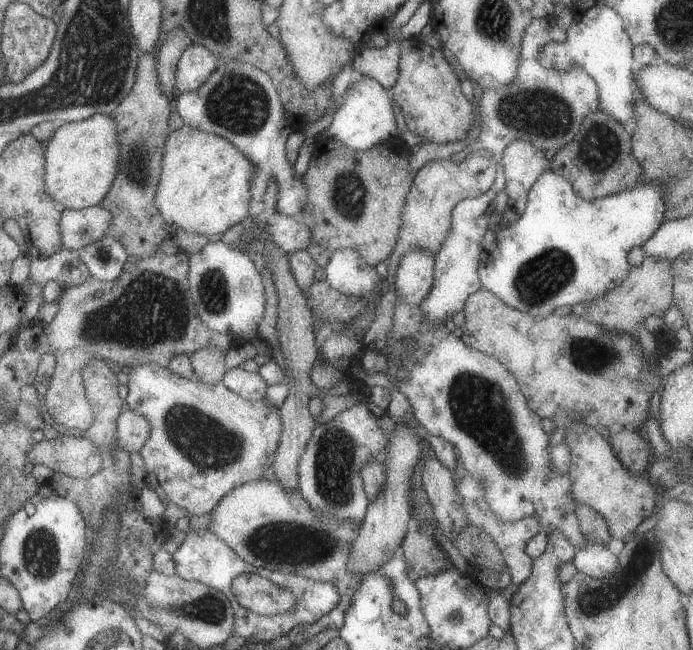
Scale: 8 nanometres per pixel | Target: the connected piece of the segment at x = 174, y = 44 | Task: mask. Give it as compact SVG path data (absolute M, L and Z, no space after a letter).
M177 28L165 34L165 42L161 44L156 54L156 70L160 89L169 99L176 95L174 88L176 63L188 44L186 33Z

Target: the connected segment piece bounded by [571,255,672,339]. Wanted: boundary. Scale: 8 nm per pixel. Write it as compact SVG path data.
M644 255L639 265L631 266L627 277L619 286L604 296L594 297L589 302L576 303L572 306L571 314L599 324L605 329L620 331L637 339L637 332L635 332L637 324L643 325L648 315L662 317L669 306L672 306L670 262L662 257Z

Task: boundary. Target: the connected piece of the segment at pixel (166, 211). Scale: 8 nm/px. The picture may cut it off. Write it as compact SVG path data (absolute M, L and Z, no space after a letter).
M188 125L168 132L161 160L161 175L155 196L155 207L173 230L180 228L193 235L215 239L235 224L245 222L249 215L251 176L257 168L227 140Z

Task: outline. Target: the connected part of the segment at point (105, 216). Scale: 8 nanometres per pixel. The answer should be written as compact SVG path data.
M99 205L80 210L63 209L60 213L60 248L79 250L104 238L111 214Z

